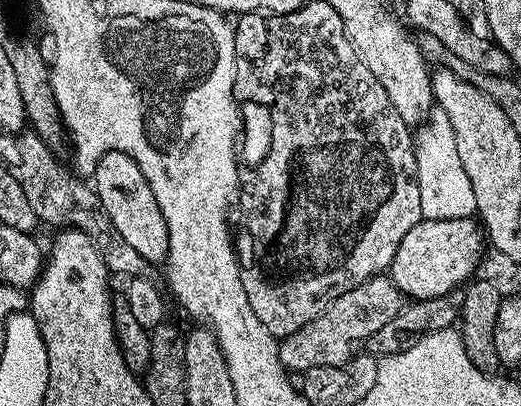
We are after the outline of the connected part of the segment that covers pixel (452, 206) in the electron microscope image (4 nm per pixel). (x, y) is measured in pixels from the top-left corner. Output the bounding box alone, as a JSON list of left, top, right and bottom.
[414,107,476,221]

